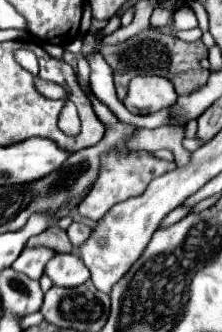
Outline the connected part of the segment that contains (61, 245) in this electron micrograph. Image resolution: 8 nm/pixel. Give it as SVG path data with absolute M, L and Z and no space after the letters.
M57 225L49 227L47 231L43 231L41 235L35 235L27 241L27 247L49 247L49 249L55 249L59 253L71 253L73 247L71 247L71 241L67 237L67 233L63 229L59 229Z

